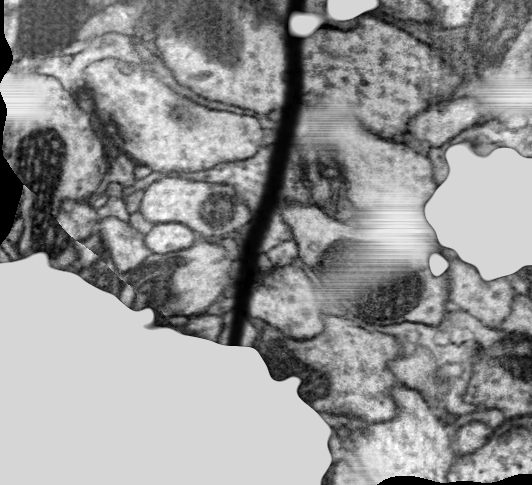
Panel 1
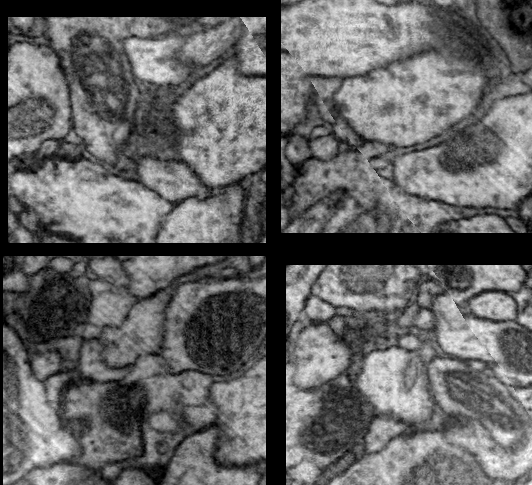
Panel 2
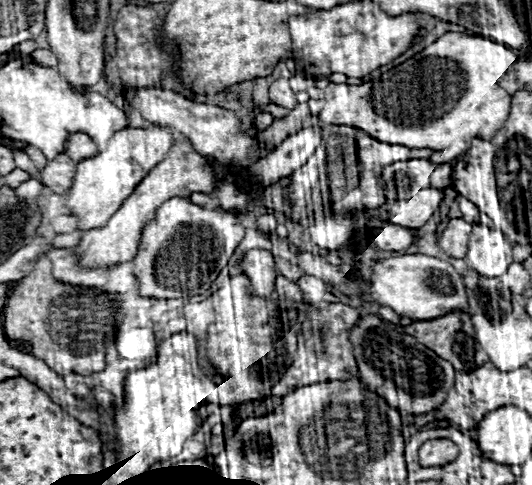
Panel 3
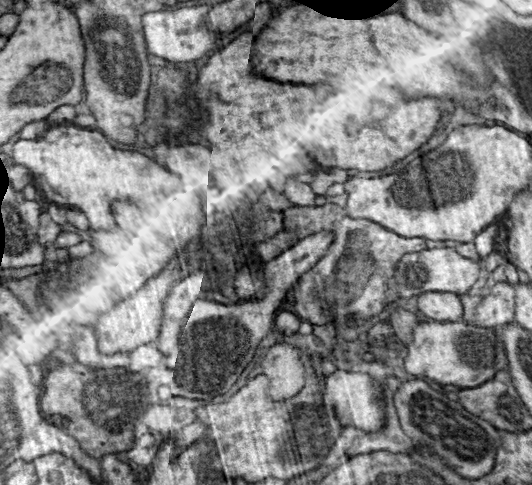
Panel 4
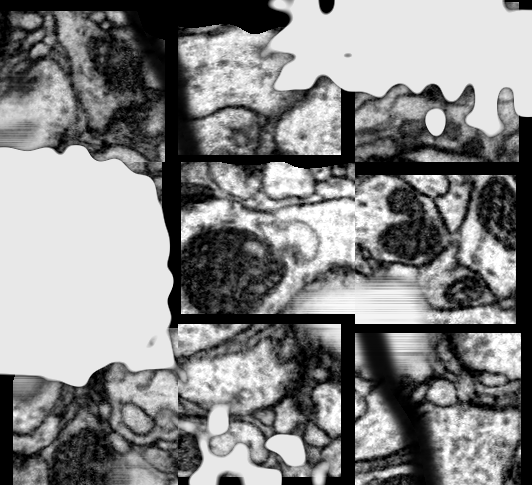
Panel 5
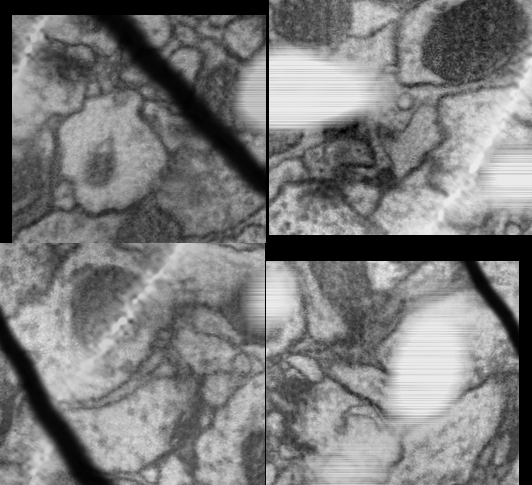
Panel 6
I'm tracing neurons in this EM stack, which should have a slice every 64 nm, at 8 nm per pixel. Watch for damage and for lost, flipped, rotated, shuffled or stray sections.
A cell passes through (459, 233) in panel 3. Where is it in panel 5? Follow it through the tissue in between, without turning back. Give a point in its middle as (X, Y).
(452, 207)

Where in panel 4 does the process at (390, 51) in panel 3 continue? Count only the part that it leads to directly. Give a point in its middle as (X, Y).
(372, 130)

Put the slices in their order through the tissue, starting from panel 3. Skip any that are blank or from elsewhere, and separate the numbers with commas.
3, 4, 2, 1, 6, 5

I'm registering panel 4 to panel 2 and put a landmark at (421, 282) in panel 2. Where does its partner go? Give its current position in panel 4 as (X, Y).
(389, 303)

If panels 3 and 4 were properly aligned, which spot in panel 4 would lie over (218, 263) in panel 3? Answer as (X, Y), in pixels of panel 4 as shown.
(241, 361)

